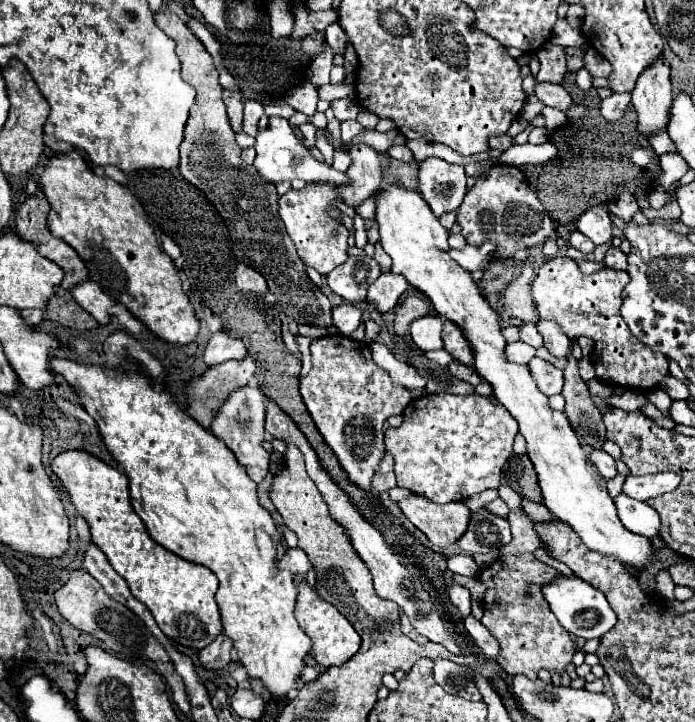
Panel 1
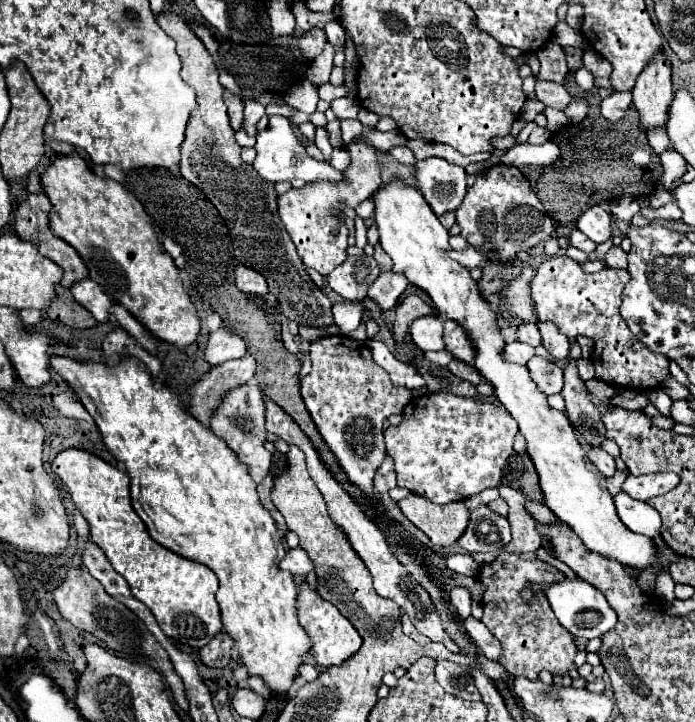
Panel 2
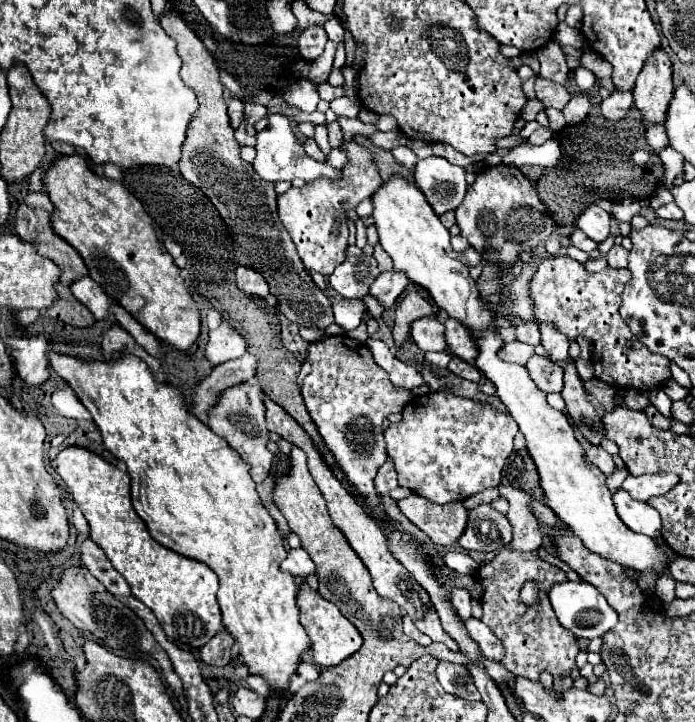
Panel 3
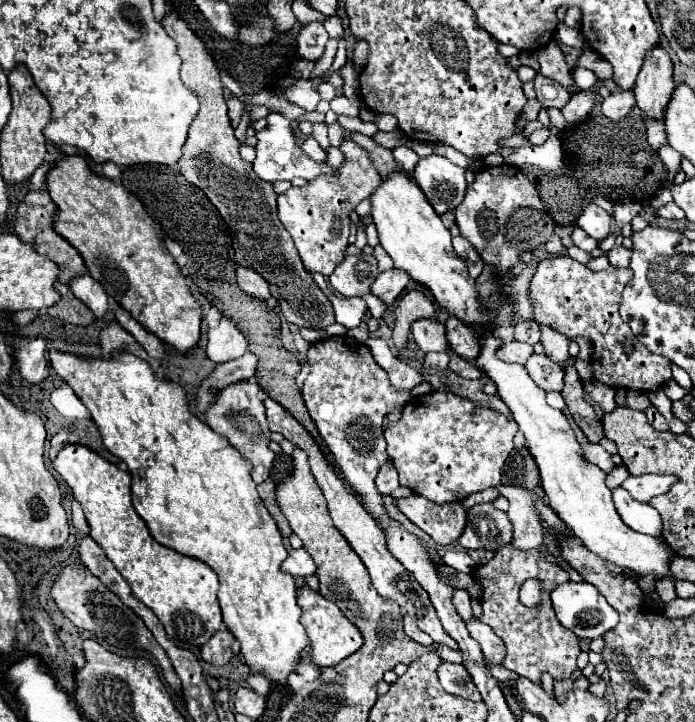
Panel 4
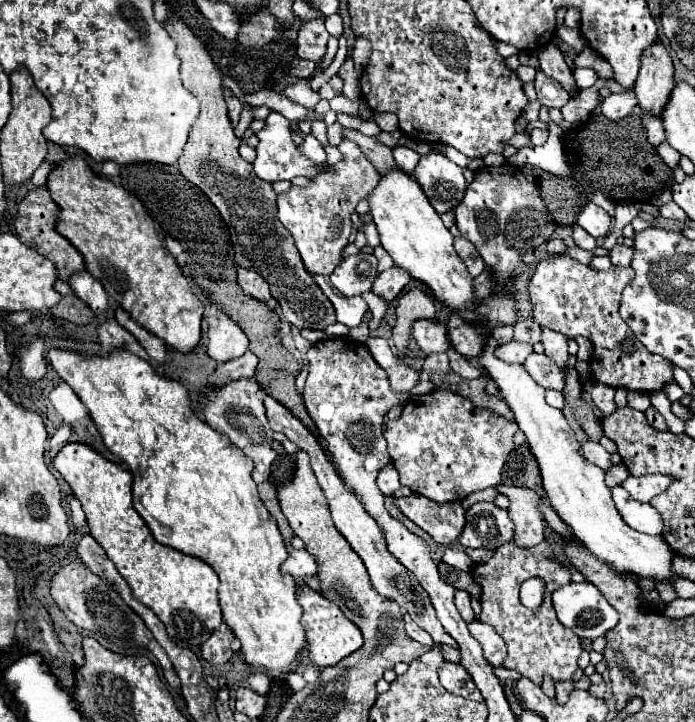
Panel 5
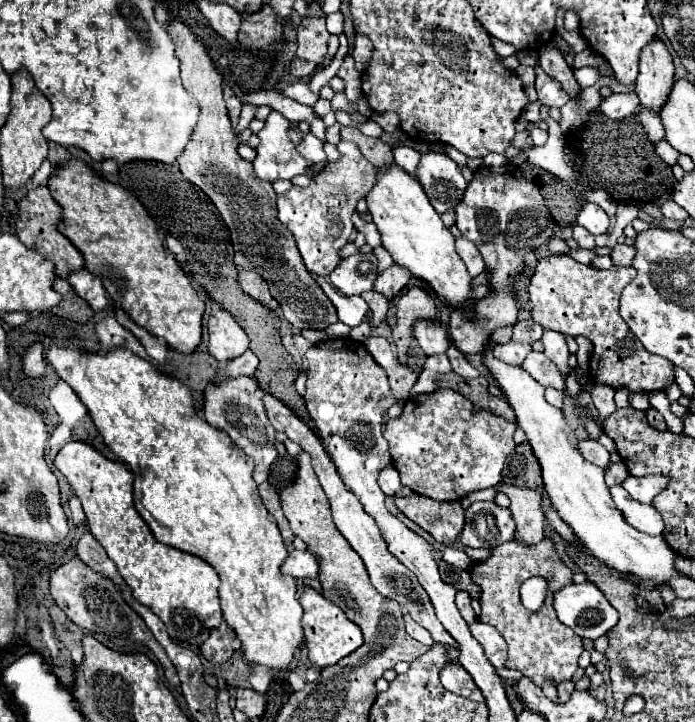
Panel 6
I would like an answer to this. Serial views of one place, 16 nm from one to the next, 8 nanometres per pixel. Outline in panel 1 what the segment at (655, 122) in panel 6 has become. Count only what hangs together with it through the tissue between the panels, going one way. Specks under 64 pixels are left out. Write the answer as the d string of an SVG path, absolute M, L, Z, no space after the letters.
M660 132L656 136L650 136L650 146L652 146L652 150L658 156L668 154L668 152L676 152L676 146L672 144L672 140L670 140L670 136L666 132Z

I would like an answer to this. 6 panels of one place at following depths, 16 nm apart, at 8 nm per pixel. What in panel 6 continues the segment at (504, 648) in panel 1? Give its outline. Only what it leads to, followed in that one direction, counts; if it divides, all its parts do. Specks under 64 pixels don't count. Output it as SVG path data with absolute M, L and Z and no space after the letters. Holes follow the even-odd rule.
M544 538L534 548L524 548L522 544L516 544L516 540L502 544L500 548L492 550L492 556L486 562L474 562L470 576L482 588L480 620L494 626L508 644L506 668L522 672L538 686L542 686L546 678L550 678L554 684L570 680L578 670L578 656L584 648L582 638L570 632L568 626L562 626L554 612L552 592L560 590L566 584L572 584L572 570L558 558L552 542ZM532 576L542 576L544 580L548 580L546 600L538 612L526 610L520 602L518 592L520 584Z

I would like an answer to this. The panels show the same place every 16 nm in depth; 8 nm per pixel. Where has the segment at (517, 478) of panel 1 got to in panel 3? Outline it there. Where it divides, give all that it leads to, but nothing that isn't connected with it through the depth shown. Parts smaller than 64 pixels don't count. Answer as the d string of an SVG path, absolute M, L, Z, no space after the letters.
M528 450L510 454L510 458L506 460L506 466L502 470L502 484L512 486L512 488L522 488L534 500L544 498L544 492L542 492L540 480L538 480L538 472L534 468L532 458L528 456Z

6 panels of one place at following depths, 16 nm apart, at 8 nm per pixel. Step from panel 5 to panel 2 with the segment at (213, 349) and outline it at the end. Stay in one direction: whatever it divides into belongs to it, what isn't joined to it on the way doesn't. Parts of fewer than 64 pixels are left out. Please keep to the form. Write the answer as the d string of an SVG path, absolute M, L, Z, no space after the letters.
M222 326L220 330L210 334L210 342L206 346L204 352L204 360L212 366L222 364L226 360L234 360L234 358L242 358L246 354L246 344L244 340L240 340L240 336L232 334L230 328Z

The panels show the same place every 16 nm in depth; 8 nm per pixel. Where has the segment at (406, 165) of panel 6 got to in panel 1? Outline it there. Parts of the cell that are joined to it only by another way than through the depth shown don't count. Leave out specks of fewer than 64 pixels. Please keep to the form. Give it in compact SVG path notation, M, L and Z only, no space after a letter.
M390 146L390 150L386 154L394 160L400 160L400 162L414 162L414 156L408 146Z

